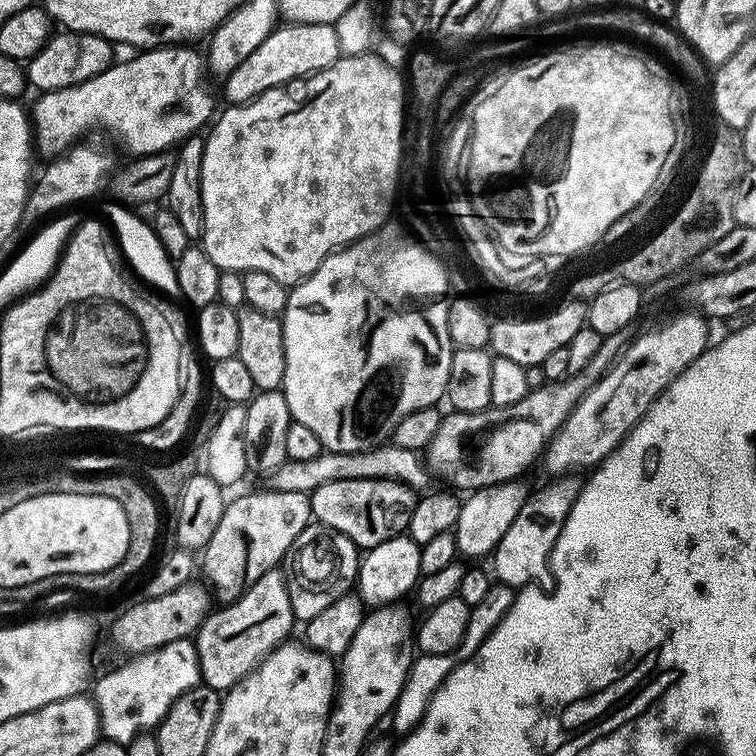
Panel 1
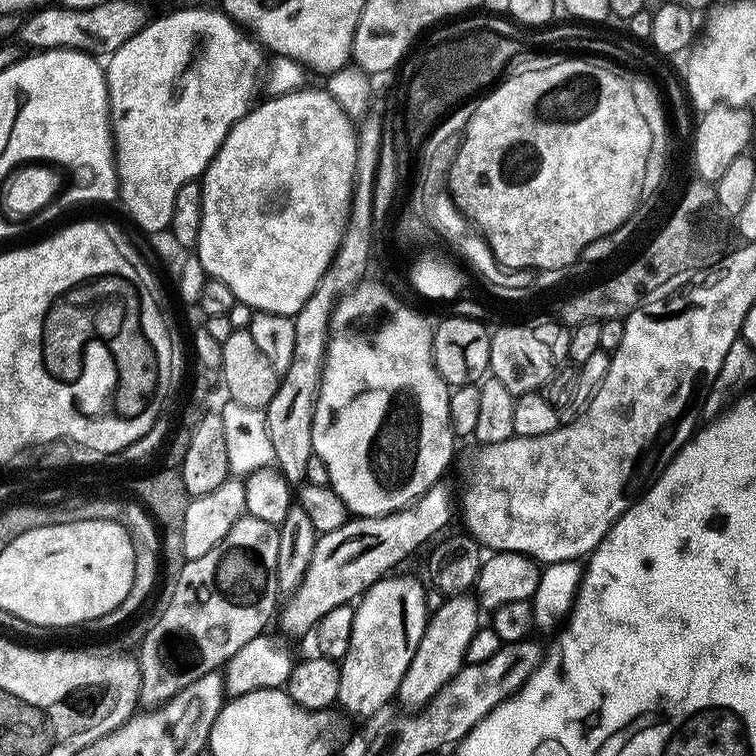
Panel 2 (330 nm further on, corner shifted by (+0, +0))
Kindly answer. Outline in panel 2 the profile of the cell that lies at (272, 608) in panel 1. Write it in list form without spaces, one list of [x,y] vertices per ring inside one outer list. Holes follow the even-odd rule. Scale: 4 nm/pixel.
[[[438,486],[431,488],[424,496],[419,496],[413,504],[409,504],[407,508],[397,512],[391,512],[385,516],[349,518],[338,530],[323,533],[316,541],[314,554],[310,558],[303,578],[300,579],[300,584],[285,599],[288,600],[285,604],[283,601],[282,607],[279,609],[278,620],[280,618],[281,626],[292,636],[300,636],[303,632],[311,633],[319,620],[326,614],[330,614],[330,610],[334,610],[334,606],[352,604],[357,598],[363,596],[370,586],[383,580],[393,570],[399,569],[396,567],[407,556],[414,555],[424,543],[427,545],[429,542],[435,541],[445,531],[443,528],[447,526],[448,519],[452,516],[448,506],[448,496],[441,490],[442,488]]]

